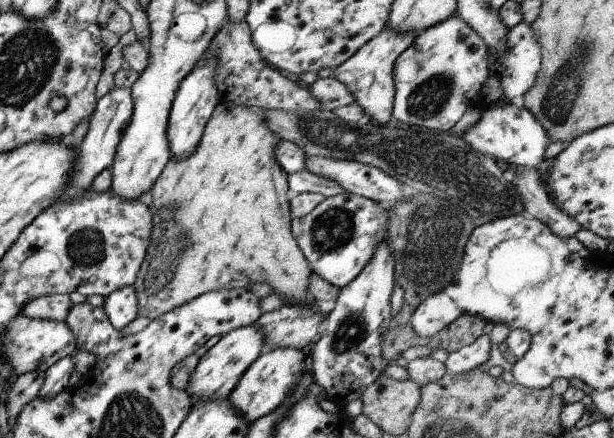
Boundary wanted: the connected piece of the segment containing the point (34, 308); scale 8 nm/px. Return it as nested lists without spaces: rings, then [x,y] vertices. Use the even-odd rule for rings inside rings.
[[[68,294],[44,295],[26,302],[20,315],[33,319],[53,320],[64,322],[70,314],[73,302]]]

